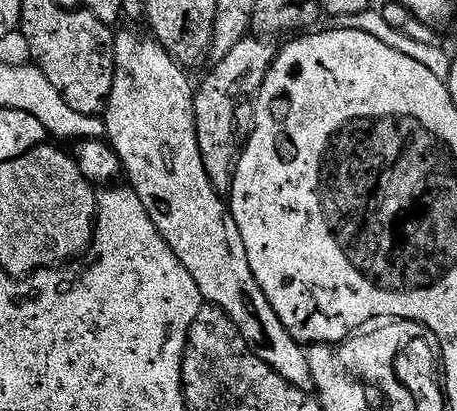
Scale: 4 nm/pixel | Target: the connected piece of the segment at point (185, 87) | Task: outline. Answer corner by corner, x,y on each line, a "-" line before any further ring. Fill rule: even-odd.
129,29
123,30
122,33
118,32
113,38
113,67
113,90
109,96
109,106
106,107
103,114
105,137
109,145
117,152
124,176
126,178
129,176
128,188
137,192
139,203
143,203
147,215
151,215
151,223
155,223
159,235
163,235
167,247
171,247
171,251
175,251
179,263
183,263
183,267
187,267
187,271
191,271
191,279
195,279
202,298
210,305
217,305
229,316
231,323
235,323
235,327
239,327
239,335
243,335
243,339
247,339
251,351
255,351
255,355
259,355
259,359
263,359
263,363
267,363
267,367
271,367
276,373
283,375
283,379
287,379
287,383
306,391
312,390
313,376
311,375
311,363
306,346
299,344
291,335
291,331
287,331
287,327
283,327
283,323
279,323
279,315
275,315
275,307
271,307
271,303
267,303
267,295
263,295
263,287
259,287
259,283
255,283
255,275
251,275
251,263
247,263
247,247
243,247
243,235
239,235
239,227
235,223
233,212
229,209
226,198
218,193
217,188
211,183
211,179
207,175
207,167
203,167
203,155
199,151
199,139
195,131
195,107
193,106
195,85
194,82
189,82
189,77
185,74
188,72
178,65
173,56
152,36
146,35
144,37
143,34
132,33

